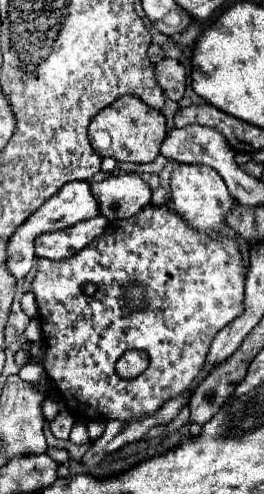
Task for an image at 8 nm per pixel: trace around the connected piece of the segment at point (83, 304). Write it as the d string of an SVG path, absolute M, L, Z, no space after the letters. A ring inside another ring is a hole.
M147 205L135 217L111 221L103 237L97 237L75 257L63 261L39 259L37 275L31 283L45 343L39 363L55 383L67 411L77 419L131 421L153 415L165 401L185 393L201 371L213 337L233 319L243 315L245 277L247 267L239 251L239 241L191 233L191 229L183 225L183 219L167 205ZM85 281L97 285L93 297L81 291ZM129 285L143 287L147 305L141 311L131 313L123 301L123 293ZM129 349L147 351L149 367L139 377L121 379L115 373L115 363Z

